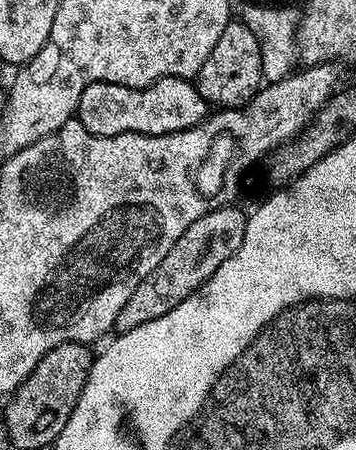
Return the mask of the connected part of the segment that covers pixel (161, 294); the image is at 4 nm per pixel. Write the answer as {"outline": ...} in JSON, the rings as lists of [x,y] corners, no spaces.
{"outline":[[[236,204],[219,206],[216,210],[206,212],[206,216],[194,220],[194,224],[190,224],[190,228],[178,236],[178,244],[166,252],[162,264],[158,264],[158,268],[154,268],[154,272],[150,272],[150,276],[138,284],[134,296],[130,296],[126,308],[122,308],[118,314],[115,329],[123,332],[138,328],[138,324],[158,320],[158,316],[166,316],[166,312],[178,308],[182,300],[198,292],[198,288],[202,288],[202,284],[206,284],[206,280],[210,280],[210,276],[222,268],[222,260],[230,260],[230,256],[238,252],[246,236],[247,223],[248,214],[240,211]]]}

